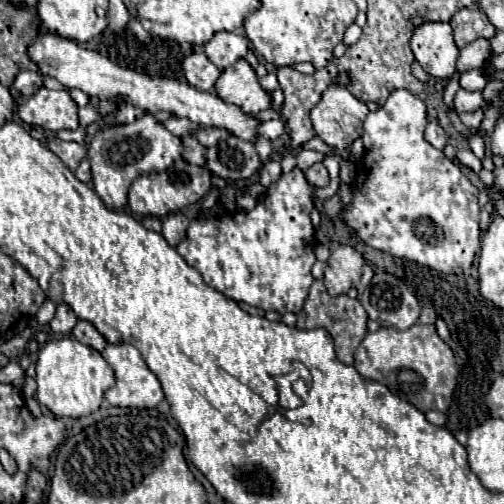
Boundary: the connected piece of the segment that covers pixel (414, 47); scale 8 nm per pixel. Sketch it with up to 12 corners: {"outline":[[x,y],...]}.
{"outline":[[451,25],[413,29],[411,51],[425,73],[449,79],[459,49]]}

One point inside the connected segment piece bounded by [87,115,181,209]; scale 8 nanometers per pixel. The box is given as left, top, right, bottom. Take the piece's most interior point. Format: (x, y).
(148, 147)

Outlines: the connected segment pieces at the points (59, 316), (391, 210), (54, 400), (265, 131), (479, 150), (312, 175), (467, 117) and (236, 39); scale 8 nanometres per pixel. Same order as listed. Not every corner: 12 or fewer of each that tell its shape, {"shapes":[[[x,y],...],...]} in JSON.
{"shapes":[[[59,303],[51,331],[69,335],[77,317],[73,309]],[[407,89],[363,123],[343,219],[373,249],[461,275],[479,189],[423,139]],[[65,337],[37,357],[37,399],[57,417],[99,409],[115,373]],[[281,119],[259,125],[259,135],[273,141],[287,131]],[[478,132],[470,149],[480,160],[486,155],[484,135]],[[315,163],[305,177],[315,187],[329,183],[329,173],[323,163]],[[485,107],[479,113],[461,113],[463,125],[479,129]],[[215,33],[205,53],[221,71],[247,55],[247,39]]]}

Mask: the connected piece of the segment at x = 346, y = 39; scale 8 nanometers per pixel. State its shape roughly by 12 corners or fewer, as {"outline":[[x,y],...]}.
{"outline":[[357,23],[349,25],[343,35],[343,45],[353,45],[361,37]]}

